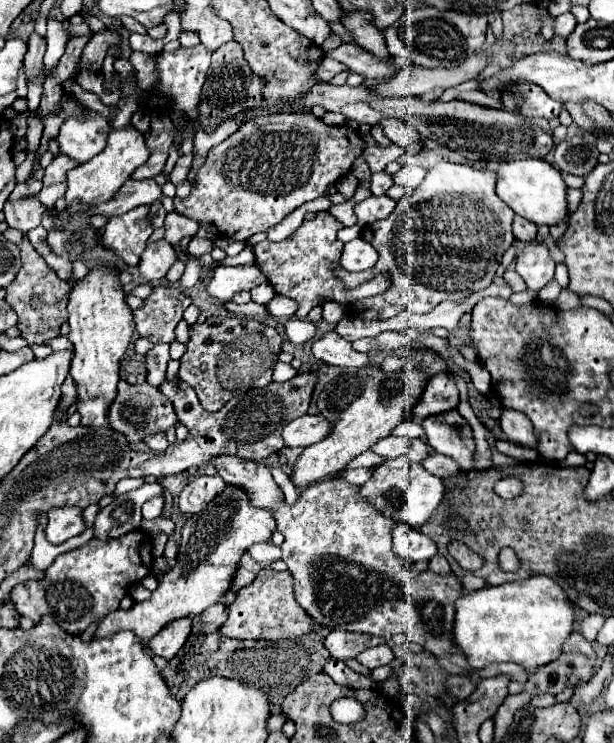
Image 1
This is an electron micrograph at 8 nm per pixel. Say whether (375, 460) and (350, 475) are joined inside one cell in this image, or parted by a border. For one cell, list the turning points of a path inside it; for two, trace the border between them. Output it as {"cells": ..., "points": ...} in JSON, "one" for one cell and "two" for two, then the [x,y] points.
{"cells":"two","points":[[345,469],[356,469],[361,467],[376,468]]}

